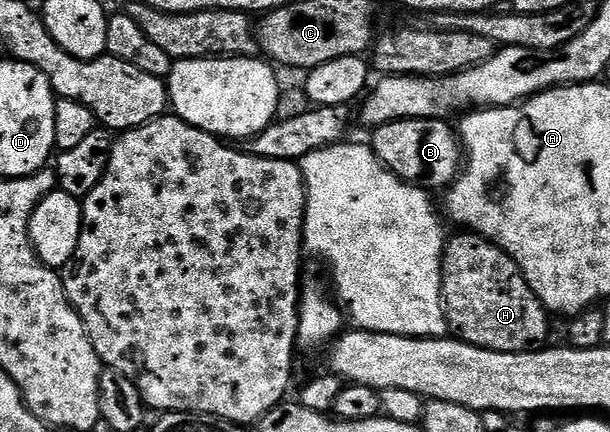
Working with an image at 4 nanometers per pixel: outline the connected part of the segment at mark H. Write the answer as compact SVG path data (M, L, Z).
M470 230L443 245L443 303L458 339L494 352L530 352L548 343L549 313L503 248Z

